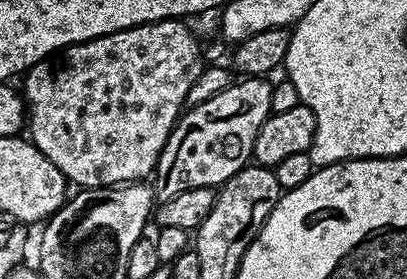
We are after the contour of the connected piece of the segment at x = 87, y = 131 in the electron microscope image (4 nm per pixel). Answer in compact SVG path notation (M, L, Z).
M165 18L161 22L148 22L142 26L132 26L119 32L111 32L107 36L92 38L86 42L77 42L74 46L66 46L64 50L44 58L41 62L36 62L29 67L23 75L23 97L27 103L27 134L33 145L63 172L63 176L77 188L108 188L122 184L137 184L154 173L157 168L157 161L167 144L168 137L183 111L186 109L185 101L187 92L191 92L191 84L199 80L203 69L201 62L201 46L197 43L197 38L185 27L184 21L176 18Z

